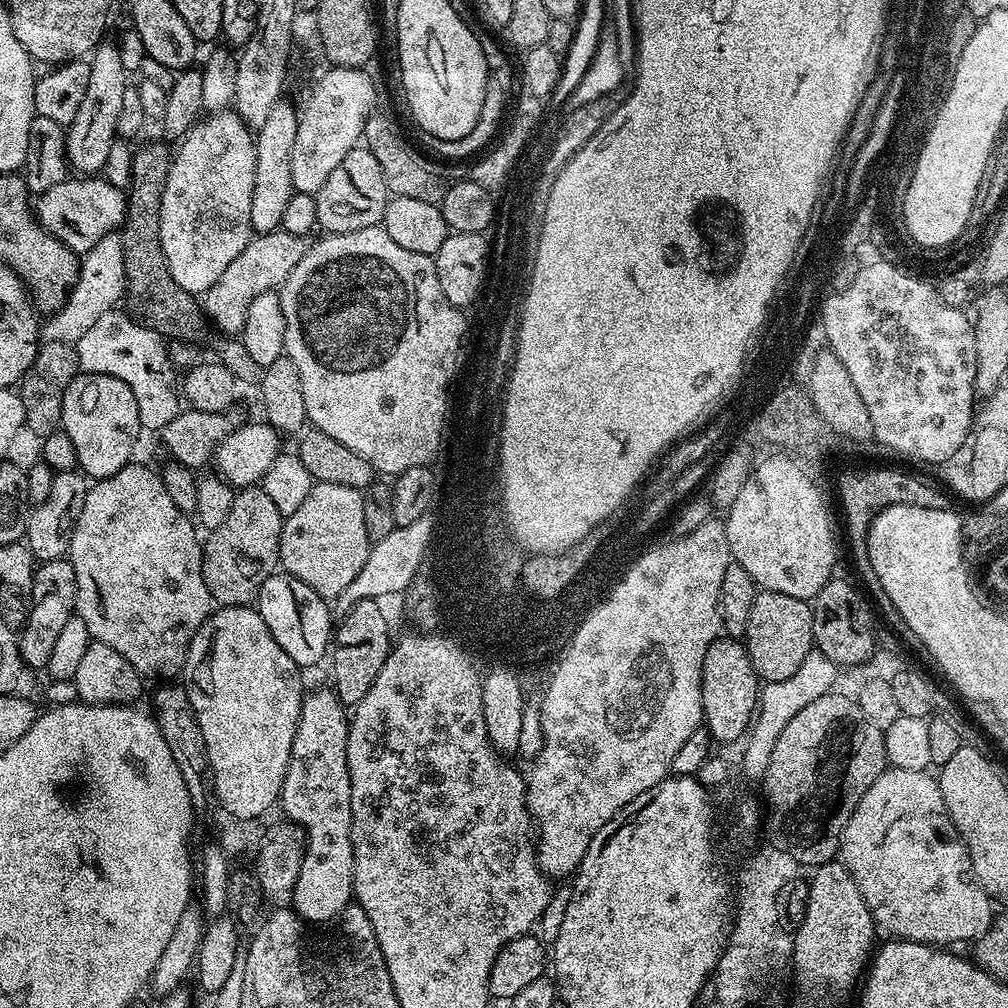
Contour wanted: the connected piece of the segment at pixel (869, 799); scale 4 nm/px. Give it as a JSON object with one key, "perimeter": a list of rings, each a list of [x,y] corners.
{"perimeter":[[[885,767],[884,773],[874,781],[870,786],[870,790],[866,790],[866,794],[862,794],[862,798],[858,802],[854,814],[848,820],[848,824],[845,825],[838,856],[846,866],[846,870],[850,870],[854,882],[858,882],[858,890],[862,890],[862,898],[866,898],[866,906],[870,910],[872,920],[876,923],[877,929],[884,931],[885,928],[889,932],[887,934],[889,937],[901,940],[913,940],[919,944],[931,944],[933,946],[956,946],[952,944],[958,943],[959,940],[975,942],[979,940],[982,934],[986,934],[986,930],[992,925],[994,919],[994,911],[992,912],[994,901],[976,883],[973,877],[972,863],[968,857],[968,847],[956,835],[956,828],[952,824],[952,816],[946,810],[946,802],[942,798],[939,779],[935,775],[928,775],[927,771],[910,770],[909,772],[900,772],[895,767]]]}

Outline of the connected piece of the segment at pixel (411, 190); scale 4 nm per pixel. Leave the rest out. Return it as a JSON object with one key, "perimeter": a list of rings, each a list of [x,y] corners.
{"perimeter":[[[373,114],[369,116],[364,127],[363,143],[378,158],[378,166],[382,166],[382,178],[386,178],[386,186],[392,196],[402,198],[419,198],[422,202],[440,205],[450,183],[440,168],[435,168],[406,137],[400,128],[388,116]]]}

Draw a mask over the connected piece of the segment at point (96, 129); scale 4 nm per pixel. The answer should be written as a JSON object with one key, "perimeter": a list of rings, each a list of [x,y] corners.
{"perimeter":[[[101,42],[92,49],[90,59],[90,82],[86,85],[86,95],[78,105],[78,114],[66,126],[66,154],[68,163],[80,174],[96,174],[101,171],[109,157],[110,146],[116,139],[118,113],[122,110],[122,97],[130,87],[130,74],[122,66],[119,43]]]}

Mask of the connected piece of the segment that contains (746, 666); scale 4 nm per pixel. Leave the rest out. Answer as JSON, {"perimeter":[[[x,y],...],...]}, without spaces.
{"perimeter":[[[717,638],[702,658],[702,710],[713,741],[732,744],[749,731],[758,711],[761,687],[747,647],[736,638]]]}

